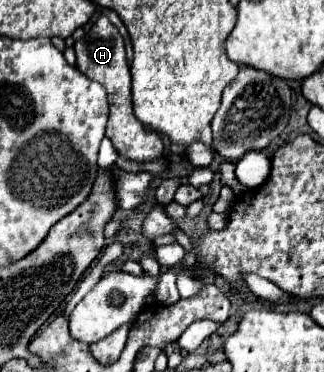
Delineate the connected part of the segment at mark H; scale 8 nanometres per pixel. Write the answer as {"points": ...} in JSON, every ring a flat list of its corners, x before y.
{"points":[[99,16,97,24,85,34,81,40,75,42,77,54,77,68,91,80,99,82,109,98,109,124,107,124,107,138,111,138,115,150,129,160,135,162,151,162,163,154,163,138,155,130,145,130,145,126,135,118,133,104,131,104,131,72,125,56,125,42,119,30,109,22,107,16]]}

